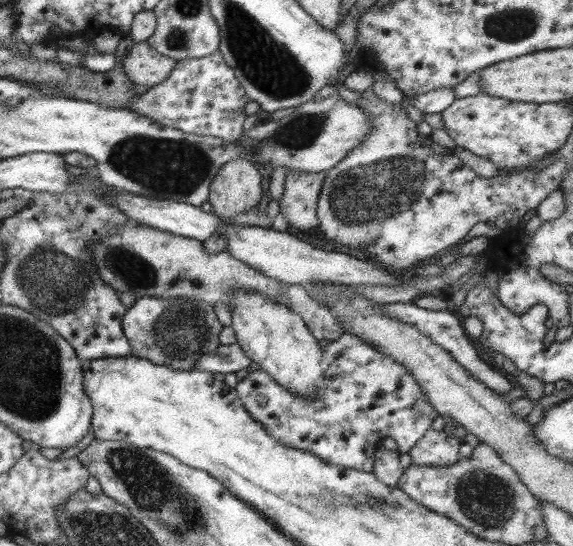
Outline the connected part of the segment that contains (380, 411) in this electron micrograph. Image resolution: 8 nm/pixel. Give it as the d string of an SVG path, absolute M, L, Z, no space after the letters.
M342 332L321 350L319 363L322 382L313 397L303 397L280 387L267 372L260 370L248 373L234 389L248 416L259 422L272 440L296 450L311 452L324 464L371 473L373 454L382 439L391 438L397 444L398 453L407 453L430 429L430 423L438 415L404 365L378 352L359 336Z

